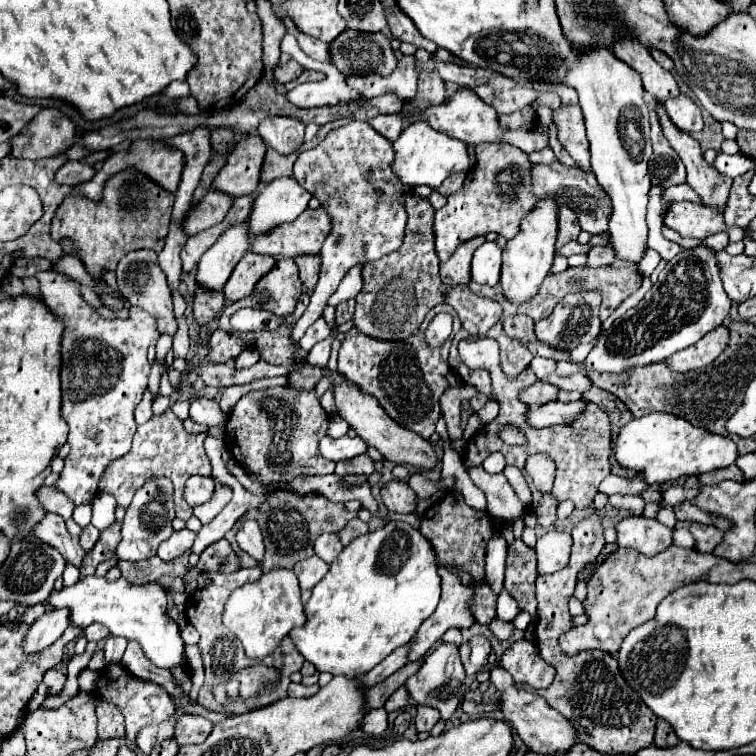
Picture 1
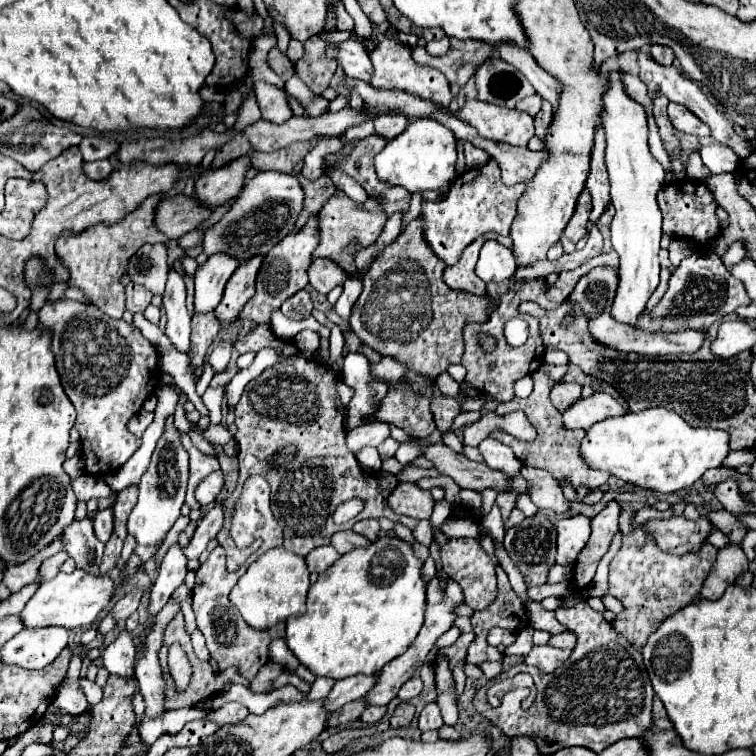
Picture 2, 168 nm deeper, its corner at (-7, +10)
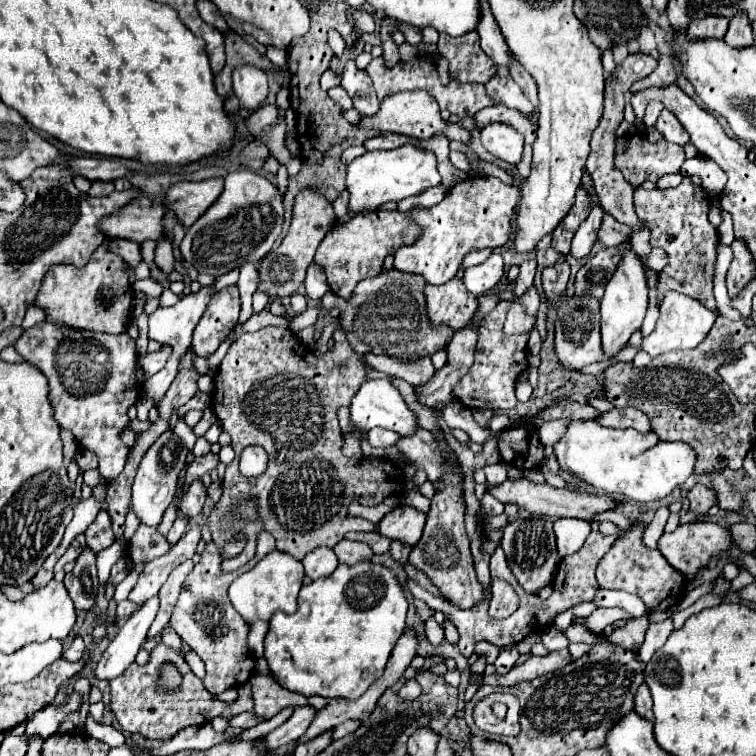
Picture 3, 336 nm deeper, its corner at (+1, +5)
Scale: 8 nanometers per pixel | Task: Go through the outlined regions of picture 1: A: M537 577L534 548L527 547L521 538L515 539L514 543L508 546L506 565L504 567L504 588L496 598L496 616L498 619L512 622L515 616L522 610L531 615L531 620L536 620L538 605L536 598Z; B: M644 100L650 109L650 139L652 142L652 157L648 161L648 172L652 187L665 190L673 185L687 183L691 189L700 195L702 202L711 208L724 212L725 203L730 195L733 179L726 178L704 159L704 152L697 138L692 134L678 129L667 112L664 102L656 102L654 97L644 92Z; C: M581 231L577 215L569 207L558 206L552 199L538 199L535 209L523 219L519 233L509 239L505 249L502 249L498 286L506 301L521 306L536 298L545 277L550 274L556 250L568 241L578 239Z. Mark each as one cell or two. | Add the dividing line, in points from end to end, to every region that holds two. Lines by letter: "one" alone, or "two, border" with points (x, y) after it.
A: two, border (504, 588), (515, 601), (519, 610)
B: two, border (655, 101), (653, 108), (661, 127), (661, 132), (685, 167), (686, 181)
C: two, border (558, 206), (556, 218), (557, 233), (554, 242), (556, 249)

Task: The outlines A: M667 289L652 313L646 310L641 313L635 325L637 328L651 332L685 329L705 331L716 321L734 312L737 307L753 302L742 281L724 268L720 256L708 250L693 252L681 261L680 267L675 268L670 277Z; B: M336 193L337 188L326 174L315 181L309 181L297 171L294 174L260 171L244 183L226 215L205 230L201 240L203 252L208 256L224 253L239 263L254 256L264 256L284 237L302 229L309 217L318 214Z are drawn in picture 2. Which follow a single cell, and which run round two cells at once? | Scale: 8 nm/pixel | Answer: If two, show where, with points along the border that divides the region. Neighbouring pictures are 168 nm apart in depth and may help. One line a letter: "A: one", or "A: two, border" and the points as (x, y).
A: one
B: two, border (294, 174), (303, 191), (302, 207), (294, 223), (296, 229)

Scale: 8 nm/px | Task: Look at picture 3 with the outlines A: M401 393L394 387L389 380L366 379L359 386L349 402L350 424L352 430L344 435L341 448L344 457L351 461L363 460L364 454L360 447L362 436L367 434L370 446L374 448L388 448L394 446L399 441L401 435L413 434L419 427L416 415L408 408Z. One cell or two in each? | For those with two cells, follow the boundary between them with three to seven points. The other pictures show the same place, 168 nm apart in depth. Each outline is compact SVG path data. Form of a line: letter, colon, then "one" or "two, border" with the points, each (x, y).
A: two, border (367, 433), (370, 429), (380, 426), (391, 429), (400, 435)

